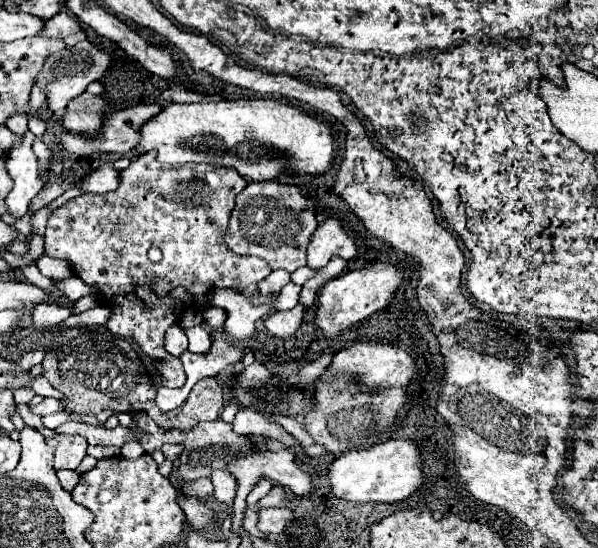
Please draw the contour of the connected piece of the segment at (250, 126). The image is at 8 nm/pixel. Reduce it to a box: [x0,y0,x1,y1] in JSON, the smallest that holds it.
[138,99,334,181]

